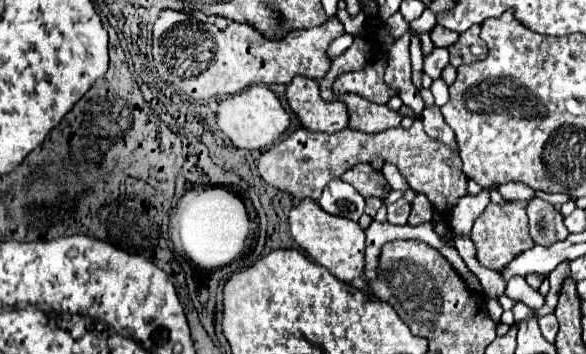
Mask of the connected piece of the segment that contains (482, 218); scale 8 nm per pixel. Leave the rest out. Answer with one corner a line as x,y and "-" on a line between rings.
512,200
512,202
504,202
504,204
490,202
486,206
486,210
474,220
470,238
476,246
478,262
486,268
502,272
502,268
506,268
506,264
510,264
510,260
514,256
518,256
518,254
522,254
522,250
526,252
534,246
534,240
528,234
526,202
524,200

